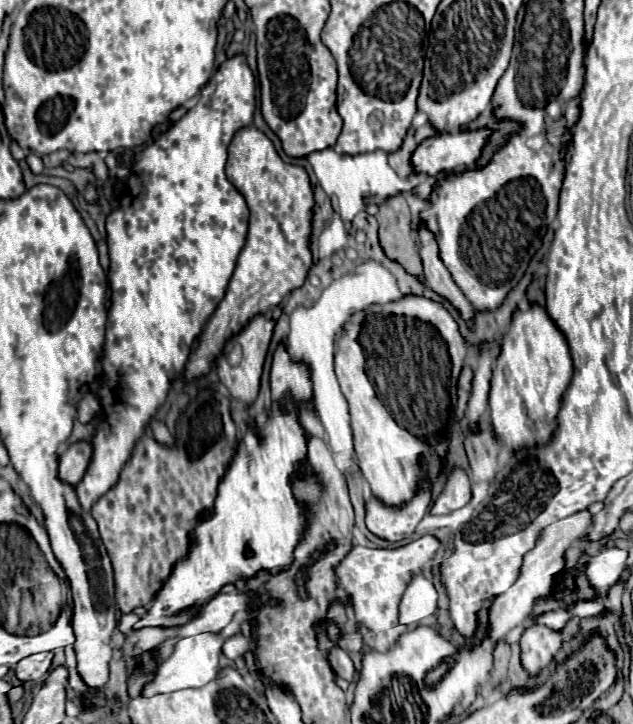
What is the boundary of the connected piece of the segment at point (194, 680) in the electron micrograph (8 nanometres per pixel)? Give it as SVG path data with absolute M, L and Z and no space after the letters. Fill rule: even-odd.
M200 633L194 637L184 637L178 639L174 653L156 669L154 677L144 683L142 687L142 697L154 697L162 693L174 693L182 689L198 689L214 681L220 673L220 647L222 647L222 637L214 633Z

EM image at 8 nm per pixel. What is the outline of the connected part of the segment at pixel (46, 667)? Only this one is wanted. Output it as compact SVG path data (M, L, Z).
M36 653L36 655L24 657L16 665L16 677L22 683L24 681L36 681L36 679L44 677L46 671L50 671L50 667L52 667L52 657L54 657L54 653Z

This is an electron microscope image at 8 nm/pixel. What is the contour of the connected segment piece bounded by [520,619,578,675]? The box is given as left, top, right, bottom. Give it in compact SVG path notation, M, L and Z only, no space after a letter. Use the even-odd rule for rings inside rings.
M572 619L562 631L552 631L542 625L528 627L520 637L522 665L528 673L538 673L556 655L560 643L578 631L578 619Z

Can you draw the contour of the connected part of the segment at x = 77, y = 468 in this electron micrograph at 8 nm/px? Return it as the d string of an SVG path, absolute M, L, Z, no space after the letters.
M80 441L68 447L64 455L60 455L60 479L75 486L86 473L92 461L92 445L90 441Z

